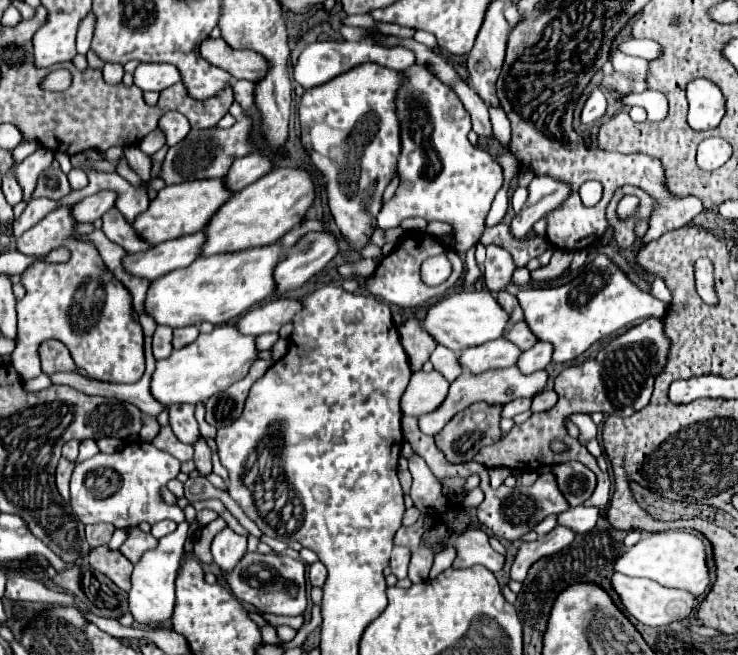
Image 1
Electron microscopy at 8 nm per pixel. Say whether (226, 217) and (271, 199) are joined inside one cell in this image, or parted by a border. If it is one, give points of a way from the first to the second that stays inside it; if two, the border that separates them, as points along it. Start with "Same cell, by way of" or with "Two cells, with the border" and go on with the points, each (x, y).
Same cell, by way of (250, 215)

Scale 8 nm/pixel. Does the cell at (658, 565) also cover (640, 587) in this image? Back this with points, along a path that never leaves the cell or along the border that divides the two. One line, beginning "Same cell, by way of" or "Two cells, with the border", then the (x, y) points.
Two cells, with the border (616, 573), (632, 577), (650, 578), (669, 588), (689, 590), (690, 593), (698, 595), (700, 599)

